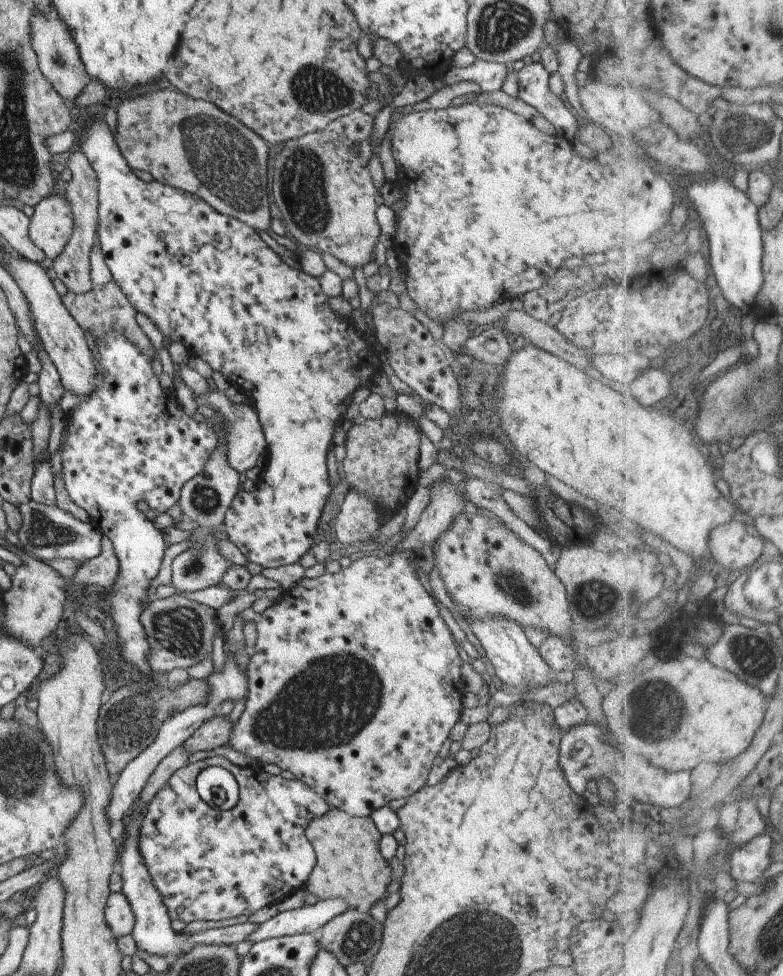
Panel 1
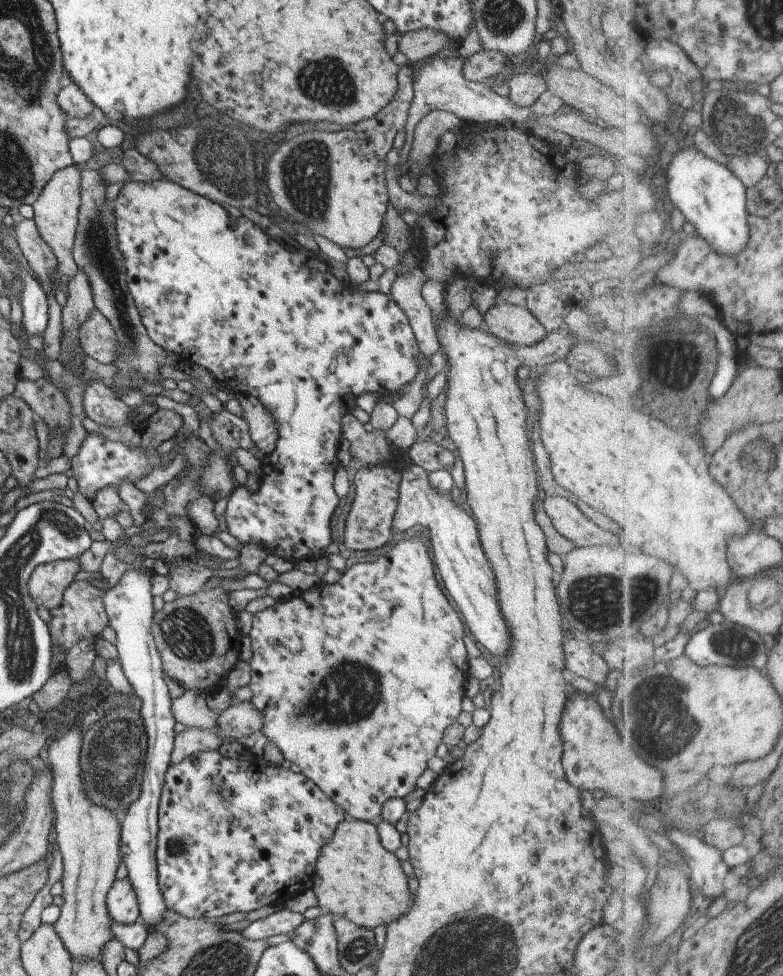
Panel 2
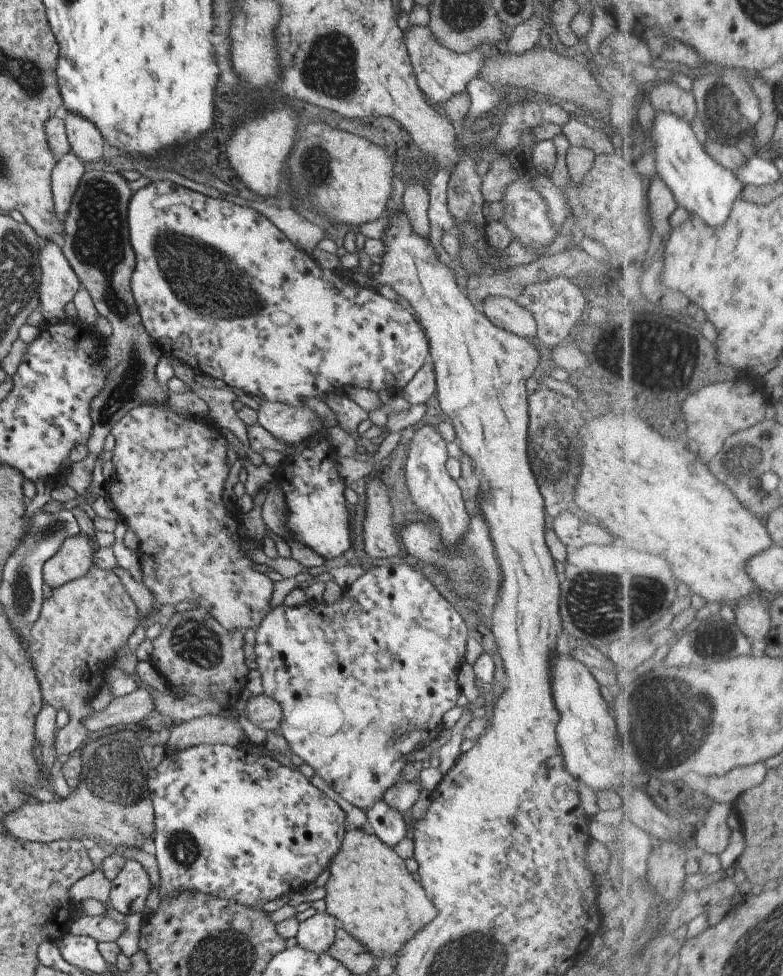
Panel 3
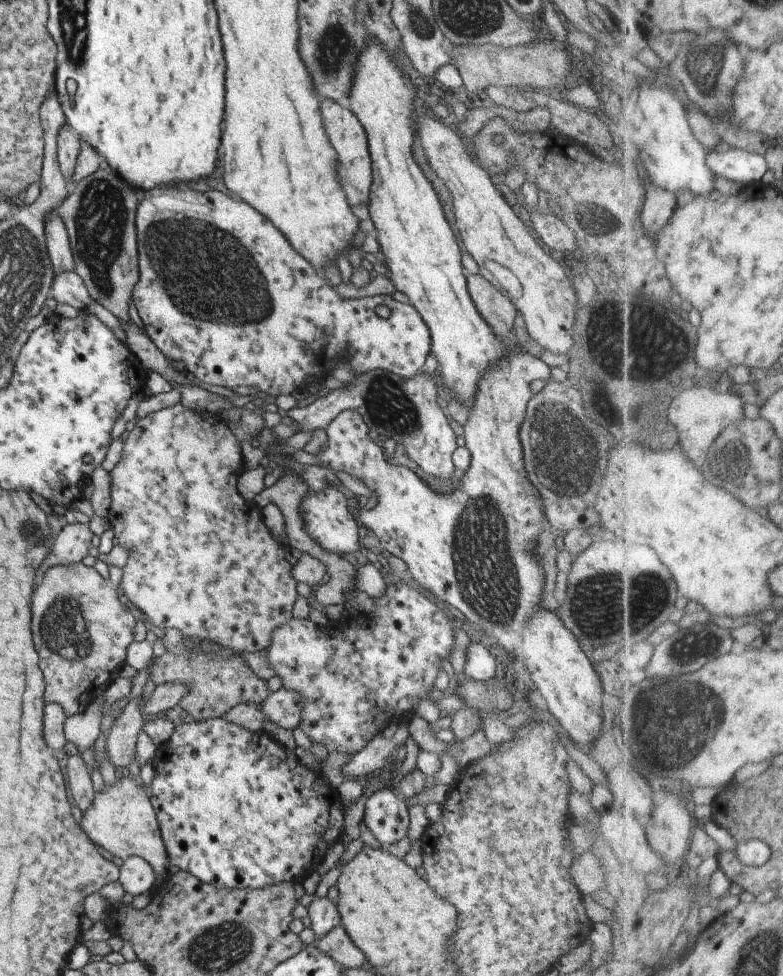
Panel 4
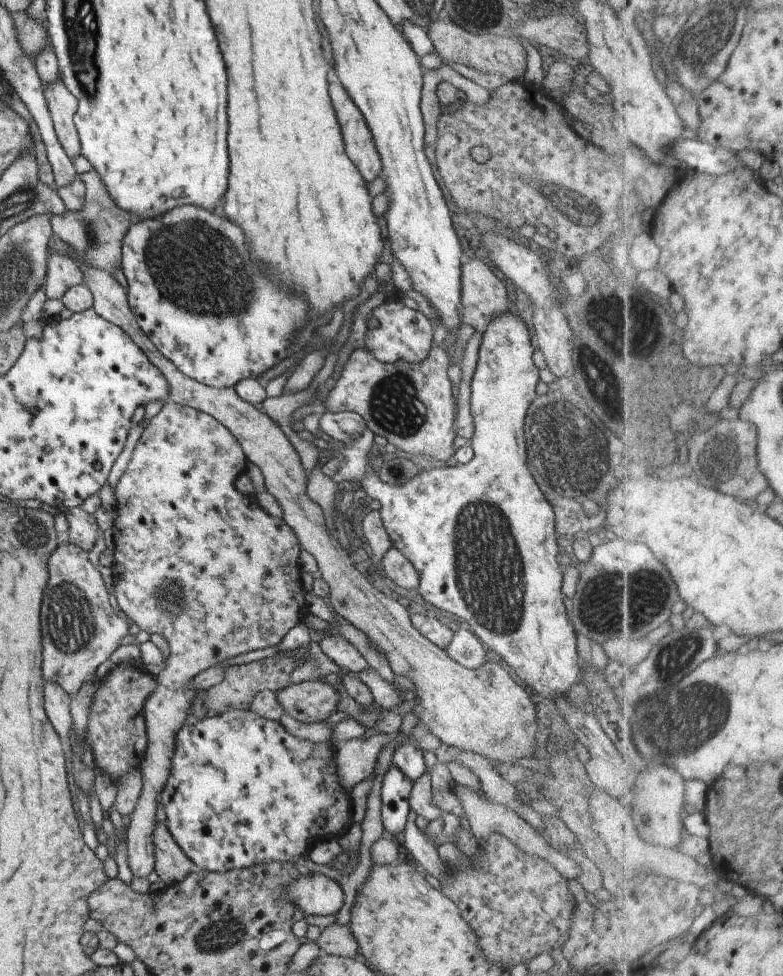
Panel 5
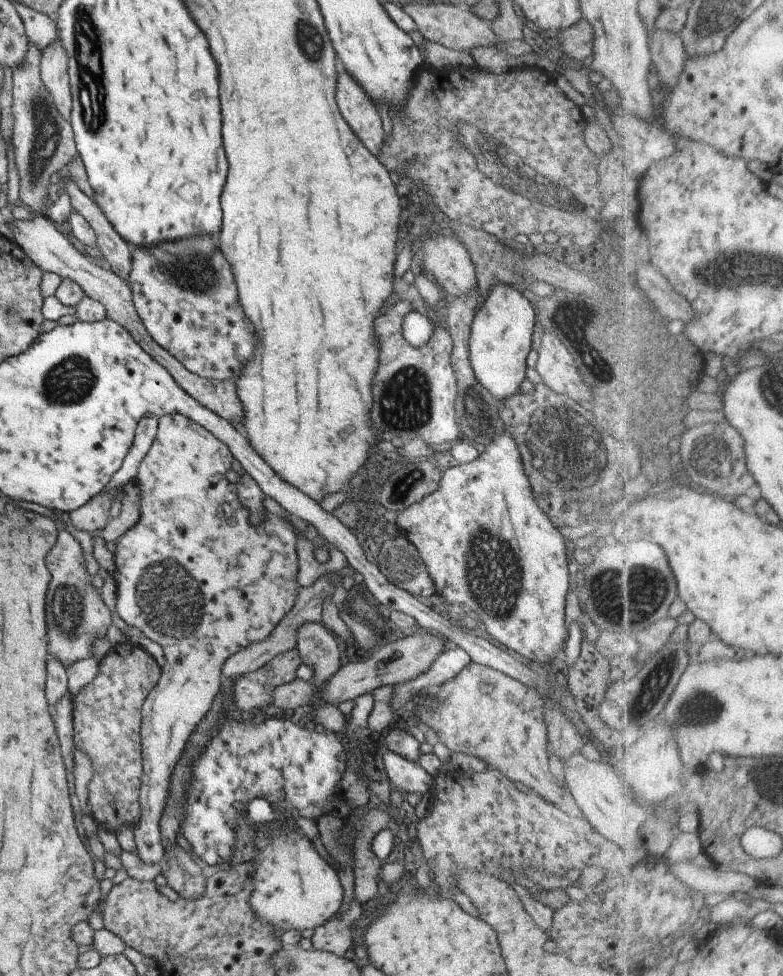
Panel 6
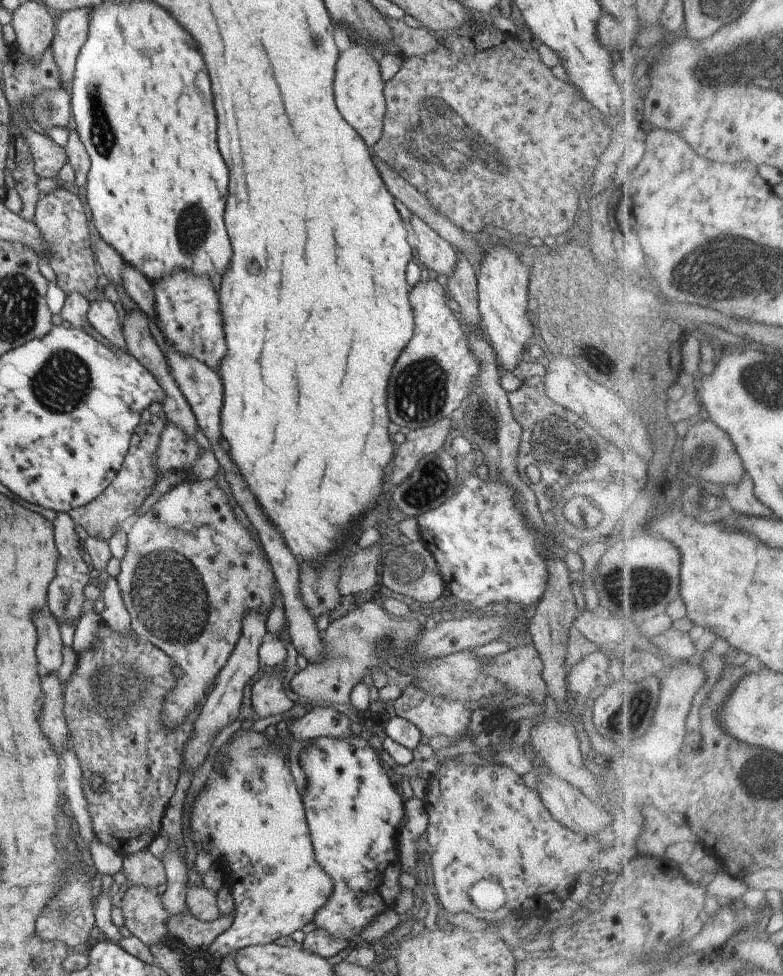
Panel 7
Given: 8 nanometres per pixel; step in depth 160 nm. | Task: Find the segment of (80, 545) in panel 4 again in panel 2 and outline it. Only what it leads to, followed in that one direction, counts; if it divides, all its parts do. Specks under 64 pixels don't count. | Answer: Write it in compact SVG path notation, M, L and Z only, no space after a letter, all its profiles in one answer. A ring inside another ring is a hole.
M76 558L63 559L37 565L28 580L31 598L48 610L61 602L67 585L79 571Z

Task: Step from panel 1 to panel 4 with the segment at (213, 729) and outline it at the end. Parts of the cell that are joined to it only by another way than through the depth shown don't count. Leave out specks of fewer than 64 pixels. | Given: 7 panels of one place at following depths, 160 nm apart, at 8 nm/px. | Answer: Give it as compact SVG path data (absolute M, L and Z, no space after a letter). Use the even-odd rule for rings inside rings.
M280 687L271 691L260 703L260 711L266 716L266 720L281 728L297 729L302 719L302 704L302 696L298 692Z

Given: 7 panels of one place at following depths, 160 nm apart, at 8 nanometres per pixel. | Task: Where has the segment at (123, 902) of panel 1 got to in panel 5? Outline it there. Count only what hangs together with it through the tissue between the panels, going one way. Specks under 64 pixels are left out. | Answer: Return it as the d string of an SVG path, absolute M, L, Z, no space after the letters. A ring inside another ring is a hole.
M165 400L161 408L155 413L155 416L150 418L147 426L144 427L134 446L131 460L129 460L125 472L119 478L115 491L113 491L115 496L115 504L113 506L114 519L112 522L113 560L109 567L112 570L115 604L119 607L119 613L123 618L132 620L137 631L143 630L143 632L155 632L155 634L159 634L167 643L169 650L169 655L163 660L163 668L155 676L155 688L144 700L142 706L146 749L144 750L143 760L139 764L141 788L133 812L129 816L130 819L125 832L127 861L132 876L145 878L149 872L154 870L154 850L149 830L153 829L156 823L155 808L157 808L157 803L159 803L158 796L165 786L166 778L170 773L175 735L185 725L185 717L188 713L189 704L191 704L195 693L199 691L191 687L187 688L186 685L188 682L191 682L191 679L195 675L207 670L209 667L217 665L218 662L227 660L231 656L251 652L251 650L263 650L267 646L278 644L281 638L283 638L283 635L287 634L289 629L295 626L301 620L302 616L306 614L306 605L305 601L303 601L305 590L300 581L300 573L302 570L297 557L300 546L298 545L295 533L289 528L288 524L283 522L282 518L270 516L260 509L254 496L241 494L234 487L234 480L237 475L243 472L246 462L247 460L244 457L240 444L220 422L217 422L212 416L195 410L190 406Z

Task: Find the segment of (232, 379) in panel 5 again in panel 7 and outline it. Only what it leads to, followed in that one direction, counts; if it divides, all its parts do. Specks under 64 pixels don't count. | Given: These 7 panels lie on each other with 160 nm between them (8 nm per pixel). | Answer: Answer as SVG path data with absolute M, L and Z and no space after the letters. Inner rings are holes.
M178 269L151 283L154 294L154 320L165 342L183 355L191 355L217 371L226 353L220 304L213 294L212 283Z

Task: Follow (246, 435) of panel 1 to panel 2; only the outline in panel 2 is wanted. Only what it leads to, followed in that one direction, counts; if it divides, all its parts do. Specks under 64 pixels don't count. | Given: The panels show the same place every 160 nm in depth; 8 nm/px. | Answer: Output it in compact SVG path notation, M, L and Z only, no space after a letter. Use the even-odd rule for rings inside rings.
M239 394L237 398L242 410L239 416L247 423L253 444L264 456L273 452L278 435L273 415L254 396Z

